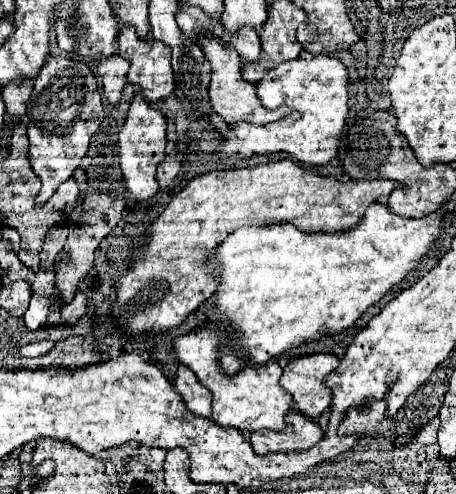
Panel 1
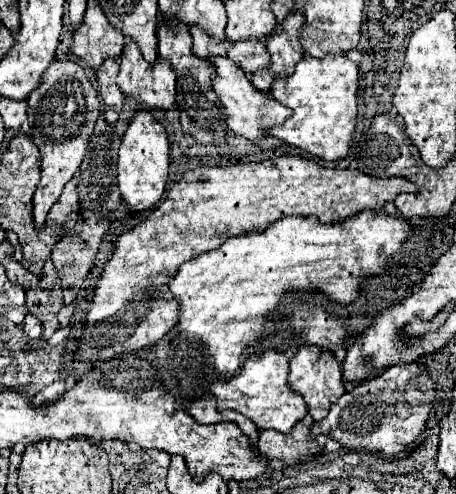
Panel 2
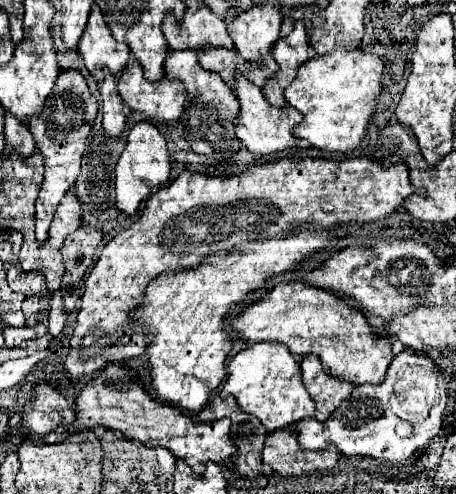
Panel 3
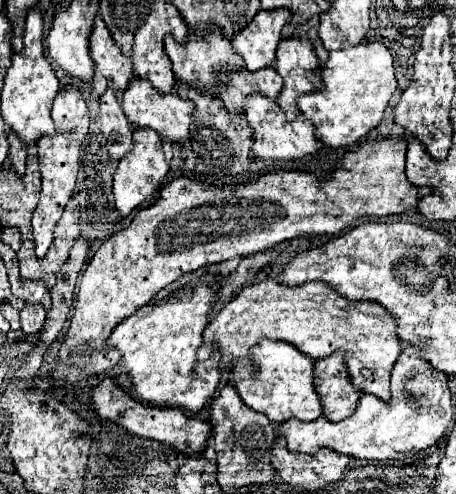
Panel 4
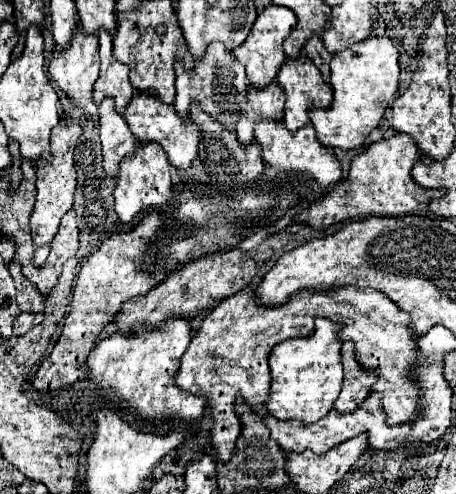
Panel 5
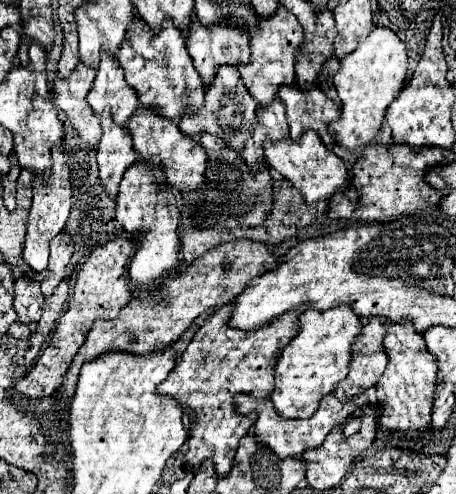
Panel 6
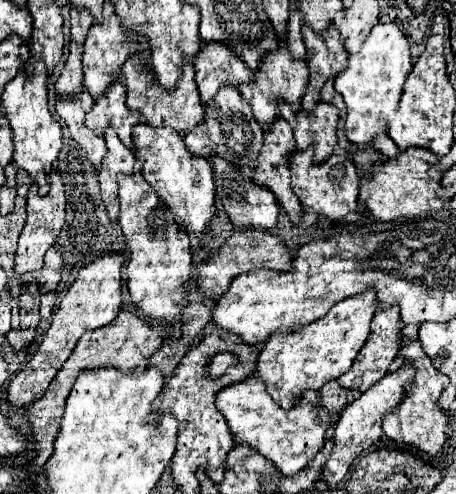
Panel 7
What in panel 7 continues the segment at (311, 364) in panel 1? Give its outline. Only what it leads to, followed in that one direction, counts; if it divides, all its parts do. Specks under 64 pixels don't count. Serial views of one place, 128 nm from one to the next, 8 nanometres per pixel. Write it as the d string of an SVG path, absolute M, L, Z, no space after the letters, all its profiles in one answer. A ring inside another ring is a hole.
M396 304L388 306L388 308L378 306L378 310L374 314L374 320L372 320L372 332L370 332L364 348L356 356L352 368L344 376L338 378L344 388L354 388L358 392L364 392L372 384L376 384L382 376L388 374L394 358L400 352L400 340L402 340L402 328L400 328L400 324L402 324L402 320L400 320L400 306L396 306Z

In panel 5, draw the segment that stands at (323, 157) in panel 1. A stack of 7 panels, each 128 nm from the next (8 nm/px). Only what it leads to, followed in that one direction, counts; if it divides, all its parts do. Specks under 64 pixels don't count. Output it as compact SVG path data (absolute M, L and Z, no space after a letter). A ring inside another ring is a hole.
M372 36L346 50L334 54L330 62L330 84L334 90L334 102L330 108L310 110L310 122L324 146L332 148L358 148L366 142L368 134L380 124L386 106L398 92L400 78L400 52L392 38Z

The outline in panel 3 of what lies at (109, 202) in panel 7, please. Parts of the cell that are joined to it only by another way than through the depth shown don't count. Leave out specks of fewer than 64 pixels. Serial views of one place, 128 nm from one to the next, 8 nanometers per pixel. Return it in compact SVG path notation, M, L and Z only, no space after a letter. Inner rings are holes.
M108 72L104 82L100 84L100 100L102 100L102 126L110 138L118 138L126 126L126 110L124 102L116 90L116 78Z

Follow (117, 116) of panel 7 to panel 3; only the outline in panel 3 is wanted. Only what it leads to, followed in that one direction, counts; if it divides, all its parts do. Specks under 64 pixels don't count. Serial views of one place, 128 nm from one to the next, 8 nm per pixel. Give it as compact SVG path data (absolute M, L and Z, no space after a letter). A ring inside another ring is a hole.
M96 4L92 6L88 26L84 36L80 38L78 52L84 58L86 68L98 81L102 81L104 74L102 69L108 68L110 72L122 72L130 60L130 50L124 42L116 42L104 24L100 8Z

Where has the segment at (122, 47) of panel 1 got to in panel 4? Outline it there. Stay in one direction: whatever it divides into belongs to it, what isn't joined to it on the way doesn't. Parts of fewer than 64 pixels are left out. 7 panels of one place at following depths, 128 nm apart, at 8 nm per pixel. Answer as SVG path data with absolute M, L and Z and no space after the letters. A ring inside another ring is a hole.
M132 80L128 90L122 94L122 108L130 124L136 128L152 128L156 130L162 138L168 138L172 144L184 144L184 140L190 138L190 122L194 116L194 104L188 100L182 100L176 94L160 94L152 88L148 80Z

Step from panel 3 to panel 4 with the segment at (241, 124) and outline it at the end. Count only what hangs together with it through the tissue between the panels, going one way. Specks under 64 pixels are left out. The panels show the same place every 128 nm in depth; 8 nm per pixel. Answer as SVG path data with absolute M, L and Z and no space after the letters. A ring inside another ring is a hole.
M248 96L246 98L246 118L250 128L254 130L254 144L252 144L252 156L262 158L262 160L302 160L306 156L312 156L314 152L318 152L318 138L316 138L316 128L310 120L306 120L302 114L292 120L286 122L284 120L284 112L282 108L260 96Z

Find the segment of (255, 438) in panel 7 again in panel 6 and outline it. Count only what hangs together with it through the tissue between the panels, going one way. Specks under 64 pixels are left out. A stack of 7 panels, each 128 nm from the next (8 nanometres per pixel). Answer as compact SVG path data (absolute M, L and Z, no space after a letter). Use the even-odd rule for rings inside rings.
M365 393L354 396L354 398L348 398L348 400L338 400L334 394L328 394L320 400L320 406L318 406L318 412L314 412L314 416L306 418L306 420L288 420L288 418L282 418L278 412L274 412L274 404L270 398L256 398L256 396L248 396L248 394L234 394L234 406L236 410L246 416L250 412L256 412L256 420L252 424L252 434L258 442L264 442L280 460L284 458L296 458L300 454L304 454L304 450L310 450L310 448L318 448L324 438L328 436L328 432L332 430L334 422L340 424L344 422L346 418L350 418L350 414L368 404L368 397Z

